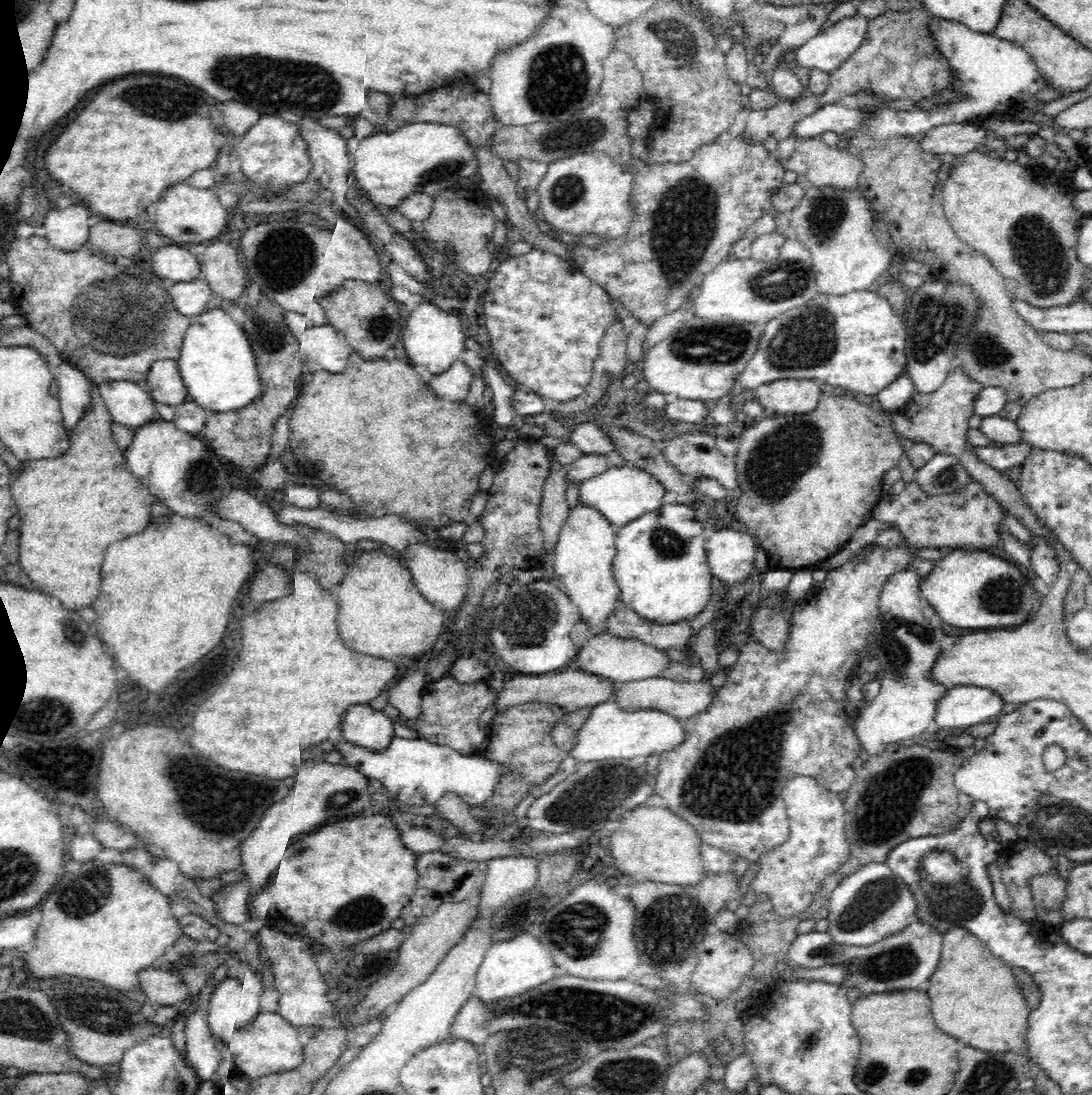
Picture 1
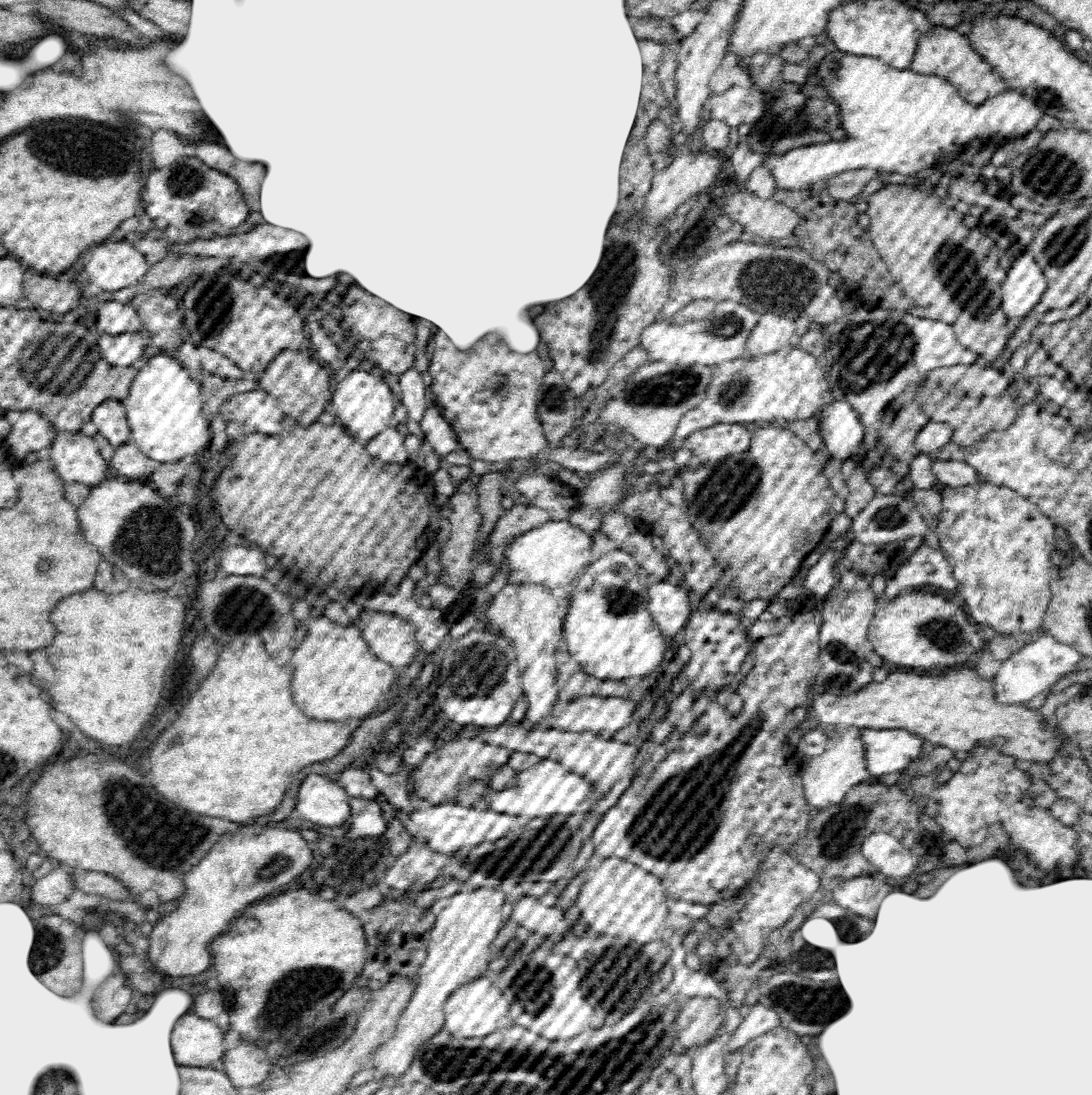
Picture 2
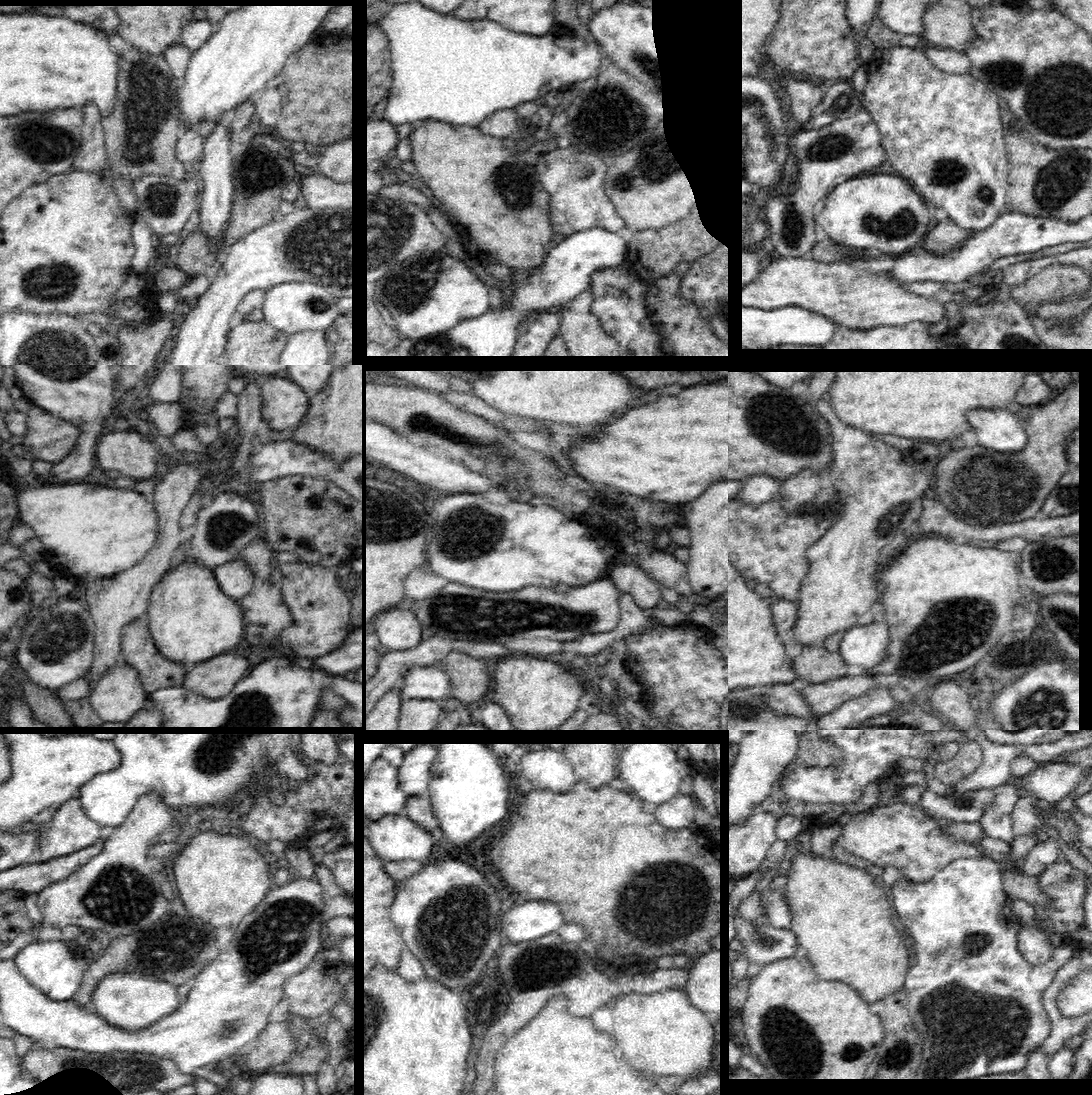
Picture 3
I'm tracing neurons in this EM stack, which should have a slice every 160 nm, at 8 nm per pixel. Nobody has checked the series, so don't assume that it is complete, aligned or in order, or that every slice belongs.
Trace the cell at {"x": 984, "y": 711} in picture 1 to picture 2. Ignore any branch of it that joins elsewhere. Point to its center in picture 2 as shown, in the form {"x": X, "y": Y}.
{"x": 888, "y": 751}

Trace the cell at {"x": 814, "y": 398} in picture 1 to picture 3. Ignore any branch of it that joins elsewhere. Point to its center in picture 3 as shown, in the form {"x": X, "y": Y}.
{"x": 283, "y": 403}

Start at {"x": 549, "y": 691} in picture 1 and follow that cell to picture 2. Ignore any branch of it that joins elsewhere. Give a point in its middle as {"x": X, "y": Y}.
{"x": 440, "y": 779}

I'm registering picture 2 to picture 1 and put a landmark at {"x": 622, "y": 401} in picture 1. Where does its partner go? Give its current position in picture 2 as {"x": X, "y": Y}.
{"x": 558, "y": 451}

